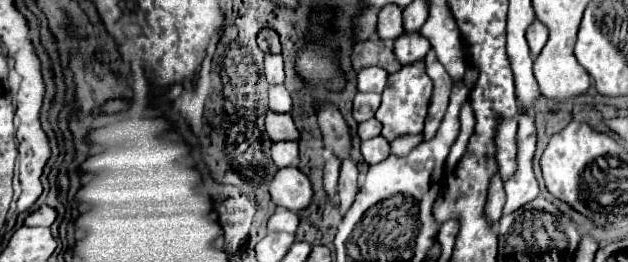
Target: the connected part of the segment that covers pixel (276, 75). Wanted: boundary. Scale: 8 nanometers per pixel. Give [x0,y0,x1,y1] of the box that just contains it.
[264,55,284,85]

